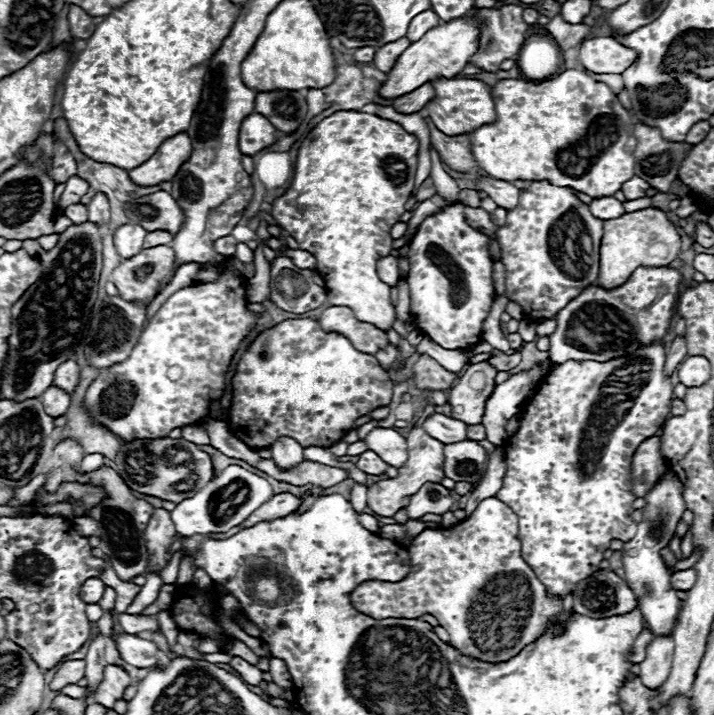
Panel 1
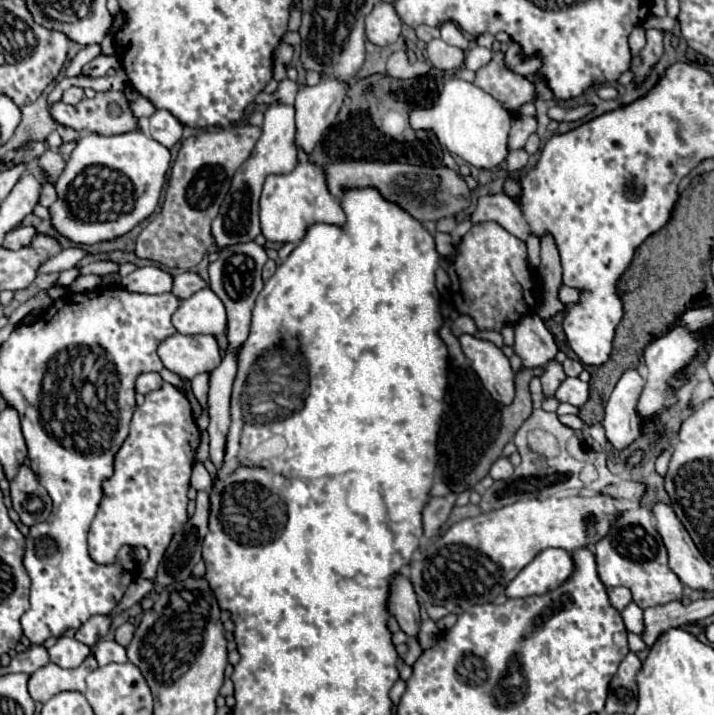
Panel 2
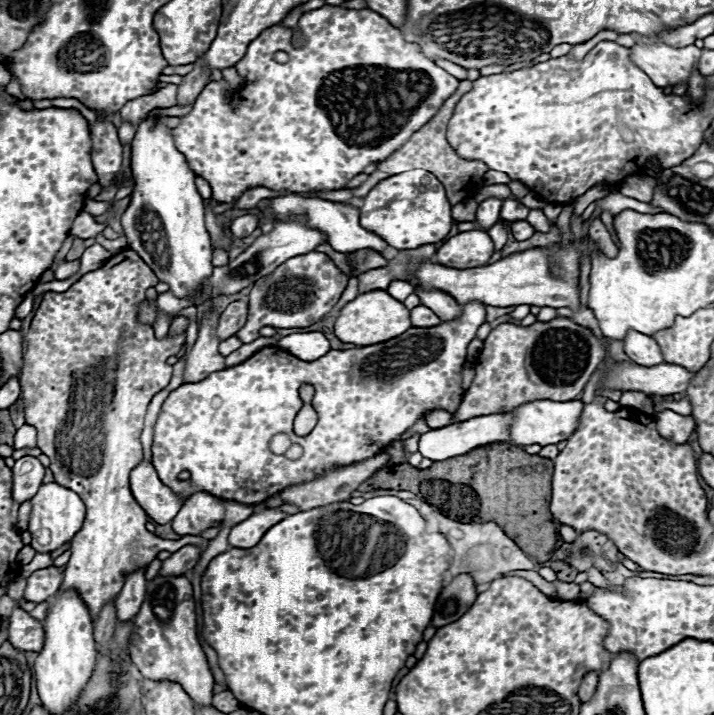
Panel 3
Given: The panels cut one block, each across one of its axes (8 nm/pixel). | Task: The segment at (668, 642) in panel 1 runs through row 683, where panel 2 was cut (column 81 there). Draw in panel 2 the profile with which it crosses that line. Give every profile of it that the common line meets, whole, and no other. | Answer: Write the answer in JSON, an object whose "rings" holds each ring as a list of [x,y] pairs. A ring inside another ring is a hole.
{"rings":[[[62,636],[58,642],[48,650],[50,660],[62,668],[78,668],[86,656],[90,656],[90,648],[78,642],[74,636]]]}

